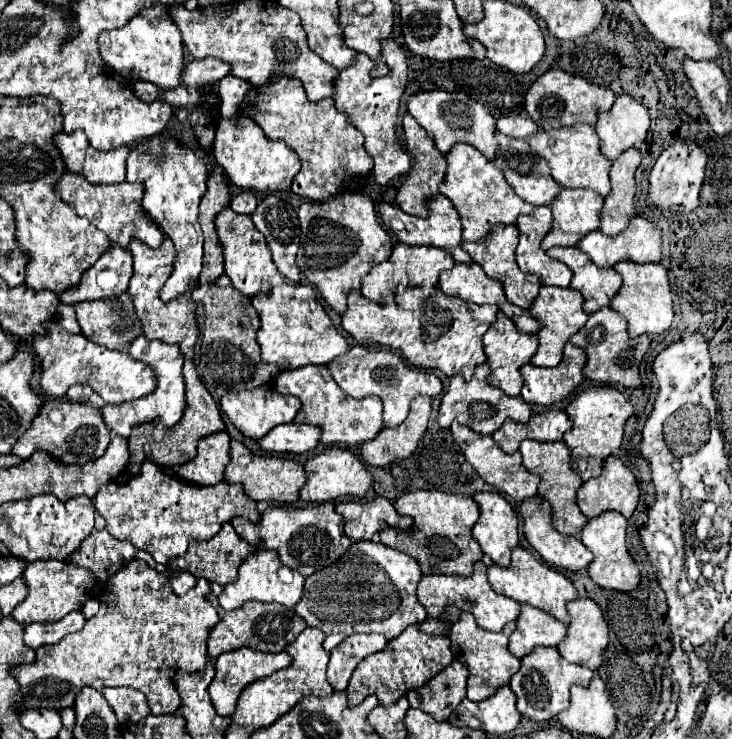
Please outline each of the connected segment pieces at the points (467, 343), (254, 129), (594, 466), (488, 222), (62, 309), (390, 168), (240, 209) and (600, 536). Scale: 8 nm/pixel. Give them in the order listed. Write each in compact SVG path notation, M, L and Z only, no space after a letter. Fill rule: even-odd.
M438 286L406 288L404 292L396 292L394 304L394 310L386 310L382 304L370 302L358 290L354 290L350 292L348 308L342 314L342 328L358 344L396 348L412 366L438 368L446 376L462 374L466 380L470 380L474 368L486 362L482 334L494 322L498 308L446 296Z
M234 116L230 120L220 120L214 140L214 158L228 174L230 182L242 190L252 192L274 192L274 190L290 190L294 176L300 172L300 160L294 150L290 150L284 142L268 140L258 124L250 118Z
M590 386L578 392L568 404L566 414L572 420L572 430L564 436L564 442L570 448L572 468L582 480L596 478L602 472L604 458L620 446L624 424L632 416L632 406L614 386Z
M456 144L450 152L444 154L448 168L444 182L440 184L440 194L444 194L460 214L464 240L480 240L488 234L494 224L514 224L520 214L530 214L534 210L532 204L526 204L516 192L506 184L502 172L484 158L476 148L468 144Z
M58 304L58 310L56 310L56 316L60 320L60 324L68 330L68 332L74 332L74 334L81 334L80 326L76 322L76 314L74 314L74 306L70 304Z
M386 38L382 40L382 52L378 60L372 60L366 54L356 54L354 64L340 70L340 74L334 80L334 94L332 94L334 104L364 134L366 138L364 148L374 158L374 180L382 186L388 184L394 176L406 174L410 170L410 156L404 152L402 144L398 144L398 138L396 138L398 106L400 106L400 98L404 94L406 80L408 80L406 70L408 70L408 62L406 62L404 50L392 38ZM376 64L386 64L390 68L390 74L382 78L372 78L370 70Z
M240 192L232 198L230 202L230 208L236 212L236 214L252 214L258 206L258 200L252 192Z
M608 510L608 512L602 512L600 516L588 520L582 528L580 540L594 554L594 560L588 566L588 574L596 584L600 584L604 588L620 590L620 592L628 592L628 590L638 586L640 572L638 572L632 556L628 554L628 548L626 548L626 518L620 512Z

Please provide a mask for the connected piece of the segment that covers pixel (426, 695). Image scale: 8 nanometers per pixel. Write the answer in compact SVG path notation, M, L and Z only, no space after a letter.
M454 660L450 666L430 678L422 688L414 688L406 694L412 708L418 708L434 720L448 720L452 710L466 698L466 678L468 670Z

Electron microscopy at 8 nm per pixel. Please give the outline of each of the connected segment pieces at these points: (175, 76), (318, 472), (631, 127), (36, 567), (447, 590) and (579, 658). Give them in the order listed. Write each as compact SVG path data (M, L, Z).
M152 4L122 28L102 32L98 44L100 44L100 56L126 80L132 82L148 80L162 88L174 88L180 84L180 74L184 66L182 64L184 44L178 26L168 14L166 4Z
M326 448L324 452L308 458L304 462L306 484L300 490L300 500L304 502L332 502L338 496L364 496L372 484L372 476L364 468L364 464L346 448Z
M620 94L608 112L598 112L594 130L600 138L600 152L614 160L626 148L644 142L650 116L642 102Z
M60 560L30 562L24 570L24 582L28 586L28 596L12 612L12 618L18 620L22 626L28 626L32 622L56 622L64 618L68 612L80 610L86 600L94 598L94 588L96 588L96 580L90 570Z
M476 562L474 564L474 572L472 576L454 576L454 574L432 574L432 576L424 576L418 584L416 590L418 602L426 608L430 618L440 616L442 608L446 608L448 604L456 604L458 608L462 608L464 612L470 612L476 620L476 624L484 630L490 632L498 632L504 628L506 622L516 620L520 614L520 604L516 600L510 600L502 594L496 594L488 580L486 580L486 566L484 562Z
M590 598L570 600L568 604L570 624L564 644L558 644L558 652L574 664L582 664L596 670L602 664L602 652L608 646L608 624L598 604Z

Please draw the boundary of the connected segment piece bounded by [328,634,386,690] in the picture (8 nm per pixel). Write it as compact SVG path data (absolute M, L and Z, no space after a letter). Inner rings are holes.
M354 634L344 638L332 652L328 662L328 682L334 690L346 690L349 680L360 660L368 654L386 648L386 638L378 634Z

